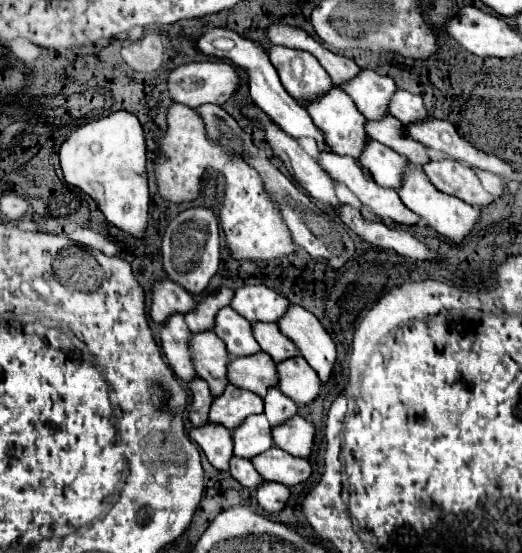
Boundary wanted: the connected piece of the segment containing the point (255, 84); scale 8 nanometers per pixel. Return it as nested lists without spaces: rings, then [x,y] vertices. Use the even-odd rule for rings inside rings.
[[[214,28],[214,30],[210,30],[208,34],[204,34],[204,36],[200,38],[198,50],[202,50],[204,54],[210,54],[210,56],[228,58],[228,60],[232,60],[238,68],[242,68],[242,70],[246,72],[246,76],[248,76],[248,84],[250,84],[250,90],[252,90],[252,96],[250,96],[252,102],[254,102],[276,126],[280,126],[288,136],[292,136],[292,138],[296,138],[296,140],[298,140],[298,138],[314,138],[320,152],[332,152],[332,148],[330,148],[330,146],[326,144],[326,140],[324,140],[324,134],[322,134],[320,128],[316,128],[316,124],[312,122],[308,110],[306,110],[304,106],[300,106],[300,104],[284,90],[284,86],[282,86],[282,82],[280,82],[276,70],[272,68],[272,64],[270,64],[270,60],[268,60],[268,54],[264,54],[264,50],[262,50],[258,44],[254,44],[254,42],[250,42],[250,40],[246,40],[246,38],[242,38],[242,36],[238,36],[238,34],[232,32],[232,30]],[[216,38],[230,38],[230,40],[234,40],[234,48],[230,48],[230,50],[220,50],[220,48],[216,48],[216,46],[214,46],[214,40],[216,40]]]

